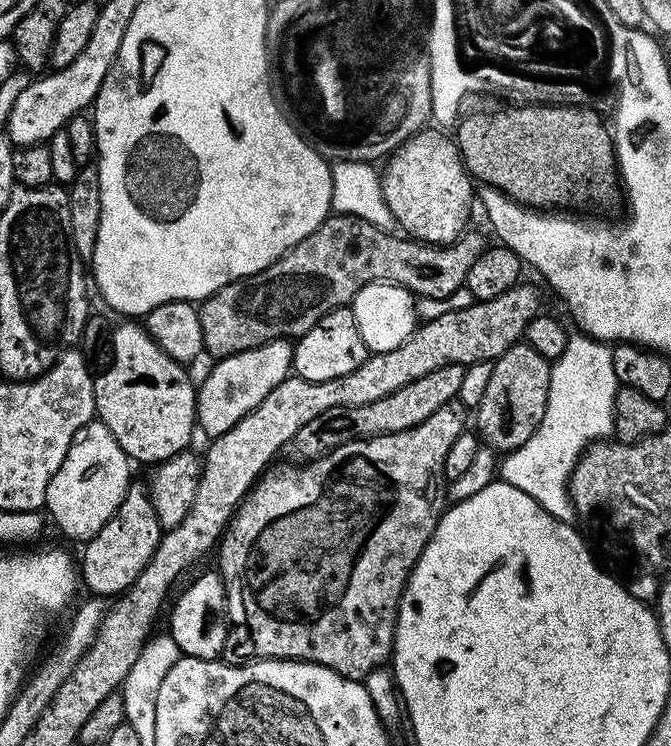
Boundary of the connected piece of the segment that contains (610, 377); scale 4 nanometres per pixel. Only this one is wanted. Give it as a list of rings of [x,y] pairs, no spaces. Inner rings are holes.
[[[576,330],[571,333],[557,360],[551,361],[550,394],[546,402],[546,414],[538,426],[538,430],[518,450],[507,453],[499,461],[498,476],[503,483],[522,490],[522,494],[529,496],[538,506],[542,506],[554,518],[568,522],[573,519],[574,509],[572,500],[568,496],[568,479],[584,449],[597,440],[603,440],[613,435],[614,426],[614,398],[617,383],[614,374],[614,358],[611,347],[605,341],[596,340],[584,332]]]

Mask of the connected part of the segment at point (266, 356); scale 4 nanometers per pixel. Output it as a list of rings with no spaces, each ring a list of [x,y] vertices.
[[[288,338],[271,340],[262,346],[217,359],[208,377],[199,381],[196,389],[196,422],[199,431],[204,431],[208,438],[215,438],[238,426],[238,422],[242,422],[242,418],[246,418],[246,414],[250,414],[250,410],[254,410],[258,402],[262,402],[262,398],[274,390],[274,386],[288,379],[293,371],[293,347],[293,341]]]

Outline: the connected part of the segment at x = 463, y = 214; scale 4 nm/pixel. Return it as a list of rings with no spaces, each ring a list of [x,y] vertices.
[[[432,131],[416,133],[387,157],[382,183],[393,221],[401,224],[411,239],[443,246],[465,231],[468,207],[474,204],[474,180],[455,139]]]

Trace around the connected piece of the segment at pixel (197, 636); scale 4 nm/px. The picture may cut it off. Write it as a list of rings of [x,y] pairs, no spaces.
[[[216,570],[202,573],[181,592],[172,606],[166,626],[183,655],[203,660],[214,660],[225,655],[229,627],[228,595],[224,589],[224,580]]]

